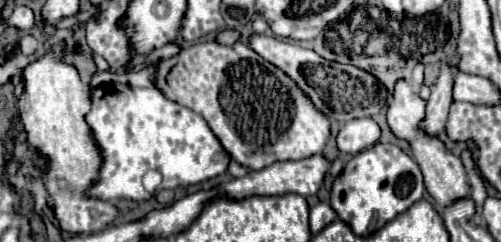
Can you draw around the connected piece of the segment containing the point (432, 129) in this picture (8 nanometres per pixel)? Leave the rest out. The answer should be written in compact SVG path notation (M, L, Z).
M442 65L440 67L440 75L436 81L436 87L426 103L426 117L424 117L424 125L420 125L424 129L424 133L428 133L428 137L438 137L440 131L446 125L446 117L448 117L448 109L452 103L452 77L454 77L454 67Z

